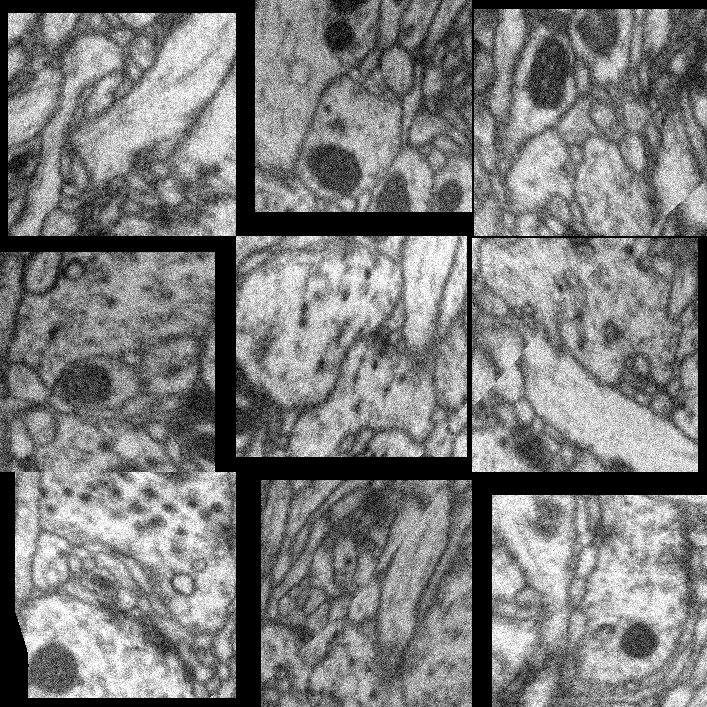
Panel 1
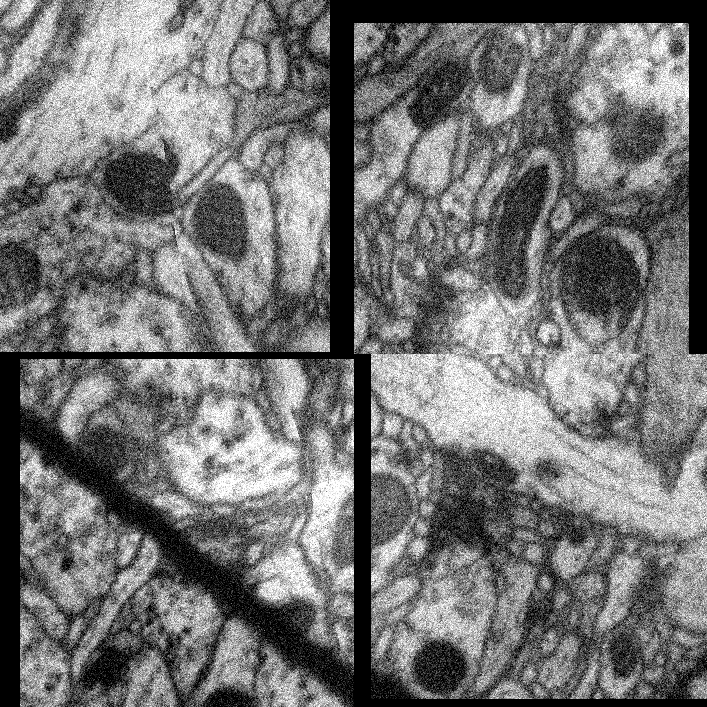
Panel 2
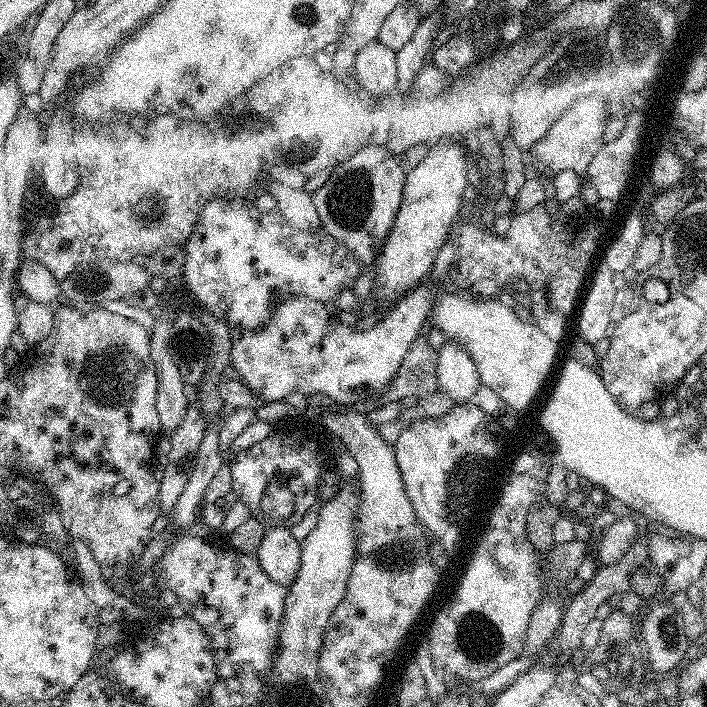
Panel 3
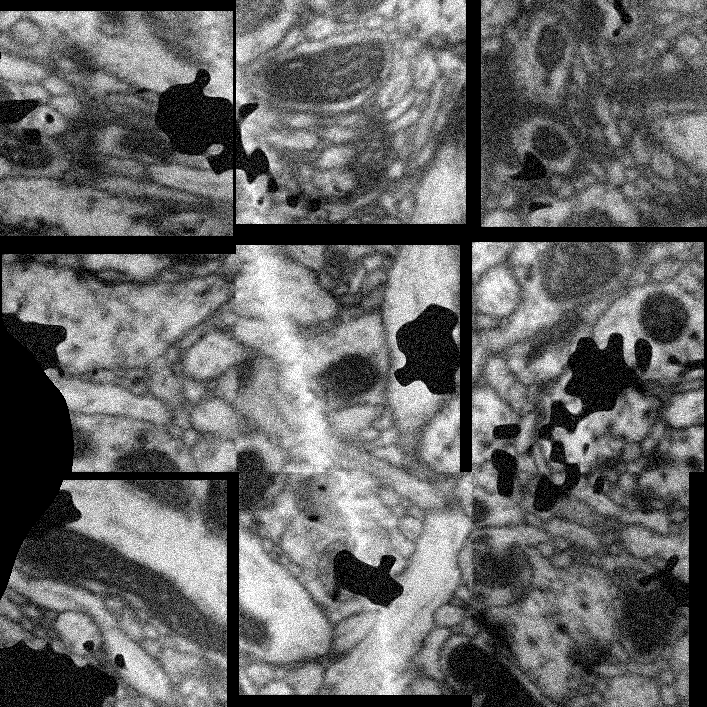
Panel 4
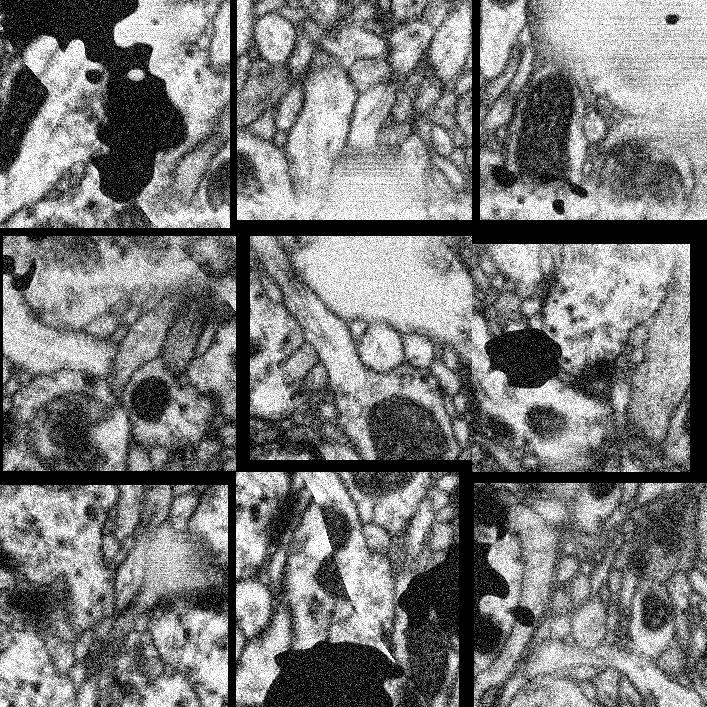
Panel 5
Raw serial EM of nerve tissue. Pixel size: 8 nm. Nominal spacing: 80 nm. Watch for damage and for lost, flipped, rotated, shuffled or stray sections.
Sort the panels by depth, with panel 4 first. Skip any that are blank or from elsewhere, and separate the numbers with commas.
4, 5, 2, 3, 1

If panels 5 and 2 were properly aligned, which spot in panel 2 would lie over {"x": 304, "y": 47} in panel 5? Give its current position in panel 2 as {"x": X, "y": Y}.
{"x": 280, "y": 81}

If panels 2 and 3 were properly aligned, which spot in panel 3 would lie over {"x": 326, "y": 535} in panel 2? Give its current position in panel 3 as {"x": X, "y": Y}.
{"x": 427, "y": 489}

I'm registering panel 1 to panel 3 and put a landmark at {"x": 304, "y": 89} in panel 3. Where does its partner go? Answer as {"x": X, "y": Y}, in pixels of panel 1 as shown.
{"x": 351, "y": 108}

